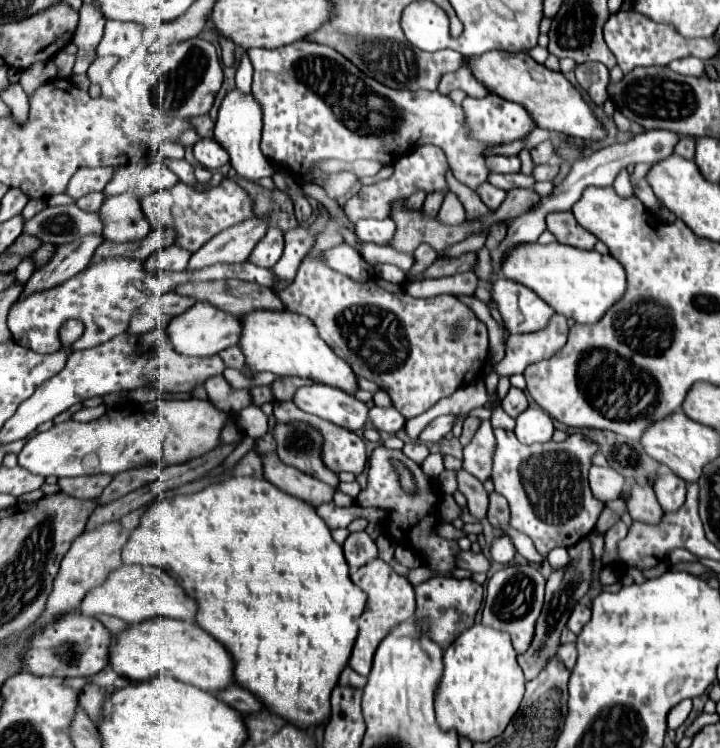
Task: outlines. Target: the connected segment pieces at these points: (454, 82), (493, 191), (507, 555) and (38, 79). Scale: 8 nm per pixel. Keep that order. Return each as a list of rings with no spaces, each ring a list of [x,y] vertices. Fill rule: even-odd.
[[[461,67],[461,69],[457,69],[457,71],[453,71],[453,73],[447,73],[443,79],[441,79],[441,83],[439,83],[439,93],[441,95],[449,95],[449,91],[453,91],[453,89],[461,89],[461,91],[465,91],[467,95],[471,95],[471,97],[485,97],[489,91],[485,89],[485,85],[481,85],[473,75],[471,75],[471,71],[467,69],[467,67]]]
[[[481,183],[477,187],[477,195],[481,197],[481,201],[487,205],[487,207],[497,207],[501,205],[501,201],[505,199],[505,191],[489,185],[489,183]]]
[[[497,537],[491,545],[491,559],[499,561],[499,563],[509,563],[515,555],[515,547],[513,541],[509,537]]]
[[[45,61],[45,63],[37,63],[33,67],[29,67],[27,71],[21,73],[19,77],[19,85],[23,87],[23,91],[31,97],[35,93],[37,87],[41,87],[43,83],[47,83],[49,79],[53,79],[57,75],[57,67],[53,61]]]

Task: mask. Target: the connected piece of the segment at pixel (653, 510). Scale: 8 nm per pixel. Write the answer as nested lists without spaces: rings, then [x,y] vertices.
[[[637,483],[631,489],[631,493],[627,495],[627,507],[629,507],[629,515],[641,523],[657,525],[663,517],[663,509],[655,497],[655,491],[647,485]]]

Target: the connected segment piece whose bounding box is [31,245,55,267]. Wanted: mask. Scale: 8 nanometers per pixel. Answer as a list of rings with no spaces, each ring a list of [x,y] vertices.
[[[41,245],[31,257],[37,261],[37,267],[41,267],[41,265],[45,265],[49,261],[49,255],[53,255],[53,251],[55,251],[53,245]]]

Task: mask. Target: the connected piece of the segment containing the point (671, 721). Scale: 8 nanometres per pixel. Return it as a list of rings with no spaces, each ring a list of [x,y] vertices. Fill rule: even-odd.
[[[683,699],[679,705],[675,705],[671,711],[669,711],[669,717],[667,717],[667,725],[669,729],[677,729],[685,723],[687,715],[691,711],[691,699]]]

